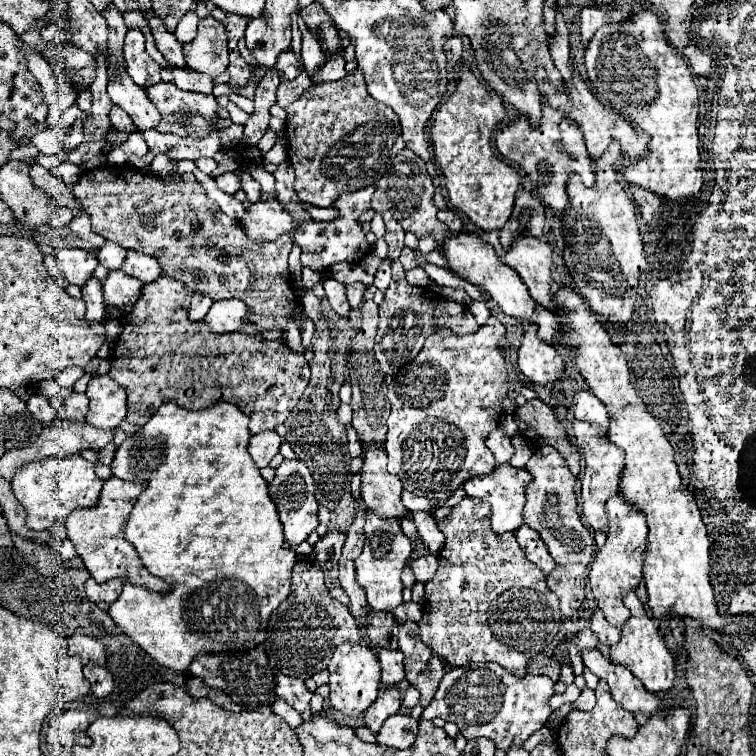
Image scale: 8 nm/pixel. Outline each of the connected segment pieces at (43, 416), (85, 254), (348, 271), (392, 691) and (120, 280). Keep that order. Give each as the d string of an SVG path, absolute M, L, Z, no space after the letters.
M31 396L27 402L27 410L41 422L41 424L51 424L57 418L57 412L49 404L45 396Z
M61 246L61 248L55 248L53 258L59 264L63 278L75 286L83 286L91 278L95 266L99 264L97 256L89 250L83 250L83 248Z
M341 262L335 264L335 268L332 267L330 270L332 277L345 285L359 281L368 287L374 282L374 276L367 274L359 265L350 266L347 262Z
M389 686L389 688L385 688L383 694L377 696L375 704L371 704L371 708L367 708L365 726L371 728L377 734L381 730L383 722L389 716L397 714L399 710L401 710L401 694L399 694L399 690L395 686Z
M115 270L115 272L107 274L101 290L103 290L105 304L125 308L125 306L135 304L139 300L141 284L139 284L139 280L127 276L123 270Z

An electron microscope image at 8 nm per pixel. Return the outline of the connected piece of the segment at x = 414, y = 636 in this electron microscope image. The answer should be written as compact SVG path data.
M405 622L399 628L399 650L405 654L405 678L421 694L421 706L427 706L445 674L439 656L419 640L419 628L415 622Z

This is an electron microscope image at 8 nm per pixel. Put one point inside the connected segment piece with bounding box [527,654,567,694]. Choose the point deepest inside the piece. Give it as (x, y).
(541, 665)

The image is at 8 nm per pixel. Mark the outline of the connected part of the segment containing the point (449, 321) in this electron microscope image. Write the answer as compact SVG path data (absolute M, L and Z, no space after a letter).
M395 260L391 284L385 290L383 304L379 306L379 328L375 336L375 358L379 360L381 370L387 370L387 374L395 374L401 366L409 364L421 352L425 338L439 328L447 328L457 336L463 336L463 334L477 332L479 324L475 322L473 314L465 304L437 296L427 288L411 286L405 280L403 264Z

